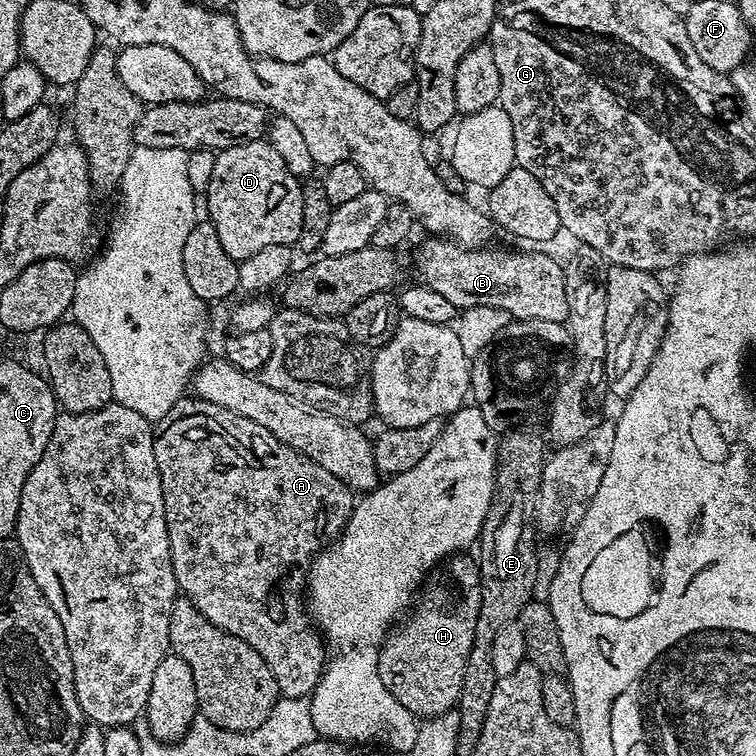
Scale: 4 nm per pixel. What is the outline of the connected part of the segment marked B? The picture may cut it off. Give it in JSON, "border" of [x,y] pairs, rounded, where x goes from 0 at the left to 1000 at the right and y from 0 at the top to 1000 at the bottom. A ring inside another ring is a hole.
{"border":[[[566,315],[566,319],[557,325],[550,333],[550,360],[554,374],[569,378],[569,384],[579,384],[579,389],[586,389],[594,399],[601,399],[604,410],[615,407],[626,407],[627,405],[653,405],[669,410],[673,419],[679,425],[693,423],[688,426],[735,426],[738,429],[747,427],[751,422],[751,406],[749,405],[749,378],[746,377],[746,356],[742,345],[734,344],[730,339],[724,339],[722,335],[714,333],[720,331],[704,331],[709,333],[671,333],[667,328],[651,328],[652,325],[642,325],[639,328],[615,328],[611,323],[604,323],[603,319],[591,315]]]}

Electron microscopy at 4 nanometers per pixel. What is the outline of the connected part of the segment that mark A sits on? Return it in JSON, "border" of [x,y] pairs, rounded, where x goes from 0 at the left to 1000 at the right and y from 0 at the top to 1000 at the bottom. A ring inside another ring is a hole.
{"border":[[[286,537],[286,556],[280,556],[280,550],[259,550],[259,556],[254,556],[254,550],[249,550],[249,545],[243,545],[243,550],[238,550],[238,566],[233,566],[233,561],[222,561],[218,550],[209,557],[209,565],[217,570],[217,577],[202,575],[201,583],[204,593],[217,593],[217,598],[204,598],[204,611],[209,611],[209,627],[214,638],[214,659],[220,675],[220,690],[225,700],[222,710],[225,712],[225,733],[234,779],[272,819],[283,823],[283,828],[299,833],[299,839],[310,839],[310,844],[320,844],[320,849],[325,849],[325,854],[336,854],[336,860],[341,860],[341,865],[347,865],[347,876],[352,876],[352,881],[357,881],[357,892],[362,892],[365,913],[372,922],[384,926],[411,922],[431,882],[431,866],[429,868],[431,848],[410,819],[410,811],[405,803],[405,769],[410,761],[414,741],[430,725],[448,714],[450,705],[460,694],[462,679],[443,672],[443,667],[444,661],[450,667],[458,665],[462,652],[452,648],[450,636],[439,634],[437,622],[426,622],[426,616],[421,616],[421,611],[405,606],[378,585],[360,577],[357,569],[341,563],[341,558],[331,558],[331,553],[320,553],[320,548],[310,548],[294,537]],[[349,577],[360,577],[360,587],[344,587],[344,582],[349,582]]]}

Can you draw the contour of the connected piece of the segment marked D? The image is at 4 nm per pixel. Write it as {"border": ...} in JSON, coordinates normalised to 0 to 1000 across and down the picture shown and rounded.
{"border":[[[345,183],[287,200],[283,230],[278,235],[272,263],[272,286],[279,291],[283,304],[288,304],[294,331],[299,331],[299,336],[304,336],[304,341],[313,347],[331,341],[333,336],[341,336],[344,331],[352,331],[354,325],[390,324],[399,308],[398,239],[389,230],[384,230],[384,225],[378,225],[378,214],[373,214],[368,198],[362,198],[362,193],[357,193],[353,184]]]}

